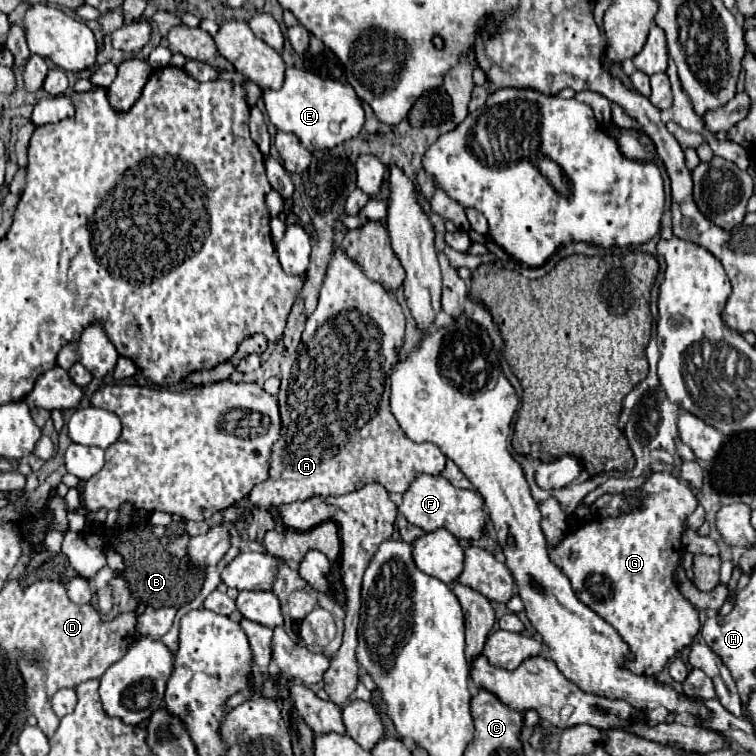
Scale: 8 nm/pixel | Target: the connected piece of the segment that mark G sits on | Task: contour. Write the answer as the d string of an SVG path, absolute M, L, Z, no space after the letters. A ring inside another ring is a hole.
M654 472L642 488L628 494L644 496L644 506L618 518L586 522L578 530L568 532L566 538L556 548L552 548L548 556L568 576L578 598L608 624L612 624L614 630L636 654L636 660L628 662L626 666L636 674L658 674L674 654L692 644L700 630L698 610L680 594L674 584L674 570L680 564L680 540L686 528L686 518L696 510L698 500L696 492L670 472ZM570 552L576 554L574 560L570 560Z

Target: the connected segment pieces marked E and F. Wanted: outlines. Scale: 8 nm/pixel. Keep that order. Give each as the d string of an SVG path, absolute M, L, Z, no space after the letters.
M288 68L286 70L286 80L280 90L264 90L264 102L266 102L266 112L270 122L280 130L280 132L292 132L300 138L300 144L314 152L314 150L332 150L334 146L354 138L362 126L364 126L364 108L362 102L358 100L354 88L350 84L340 84L336 80L324 80L312 72L298 70L298 68Z
M418 474L408 490L402 494L402 504L398 510L406 516L406 520L424 532L446 528L460 540L476 540L484 534L486 528L486 514L484 514L484 500L476 490L462 490L454 488L442 474Z

